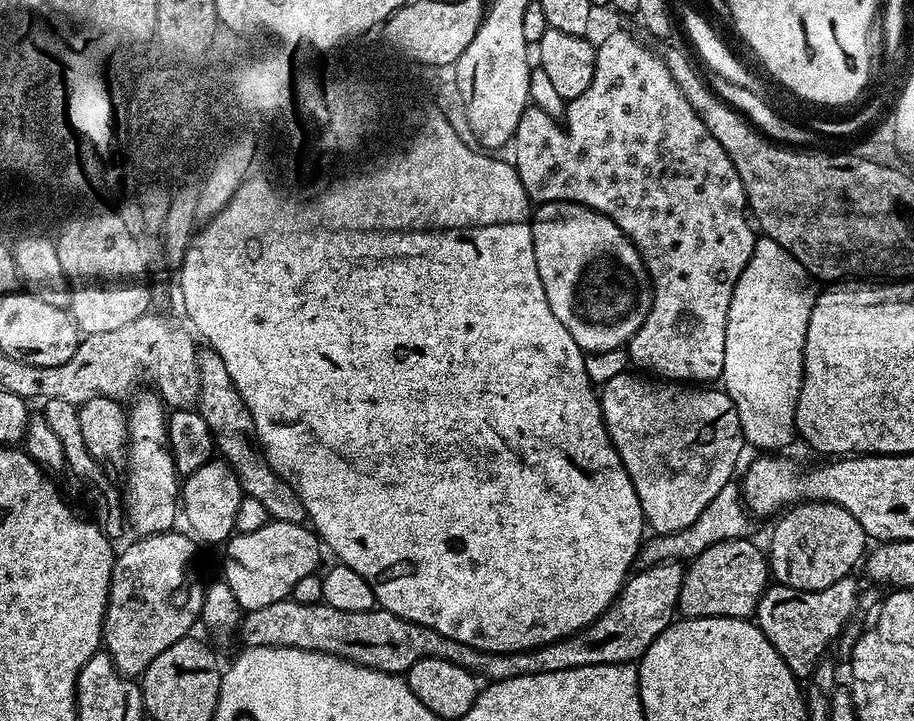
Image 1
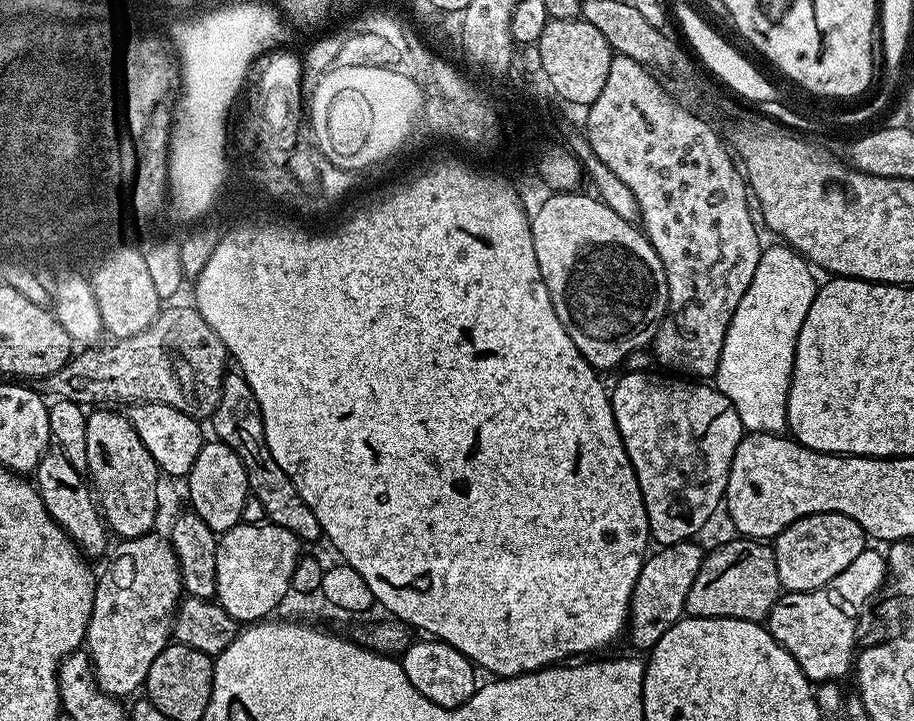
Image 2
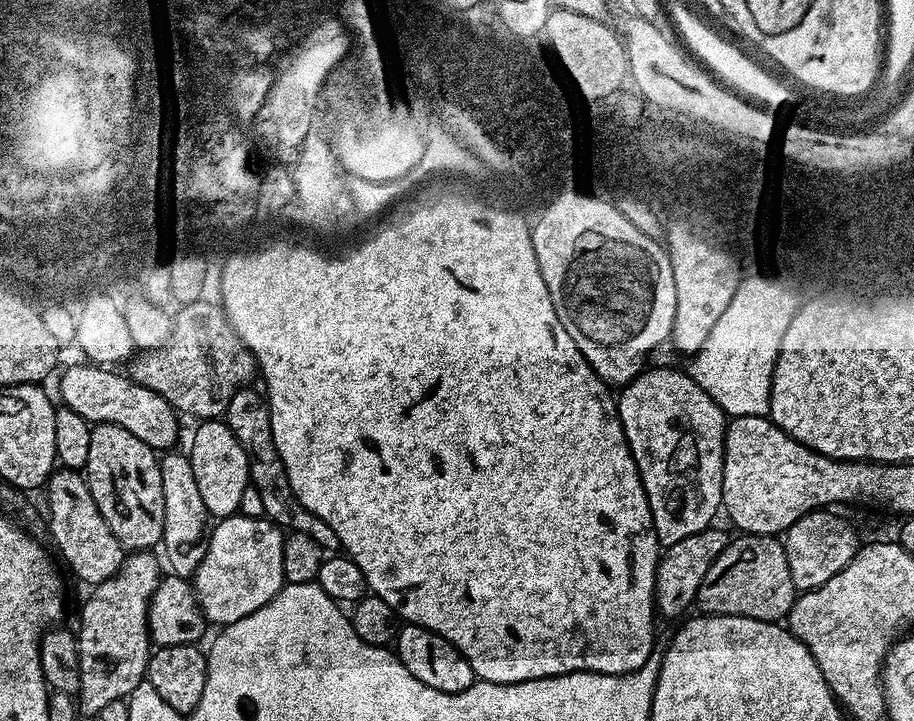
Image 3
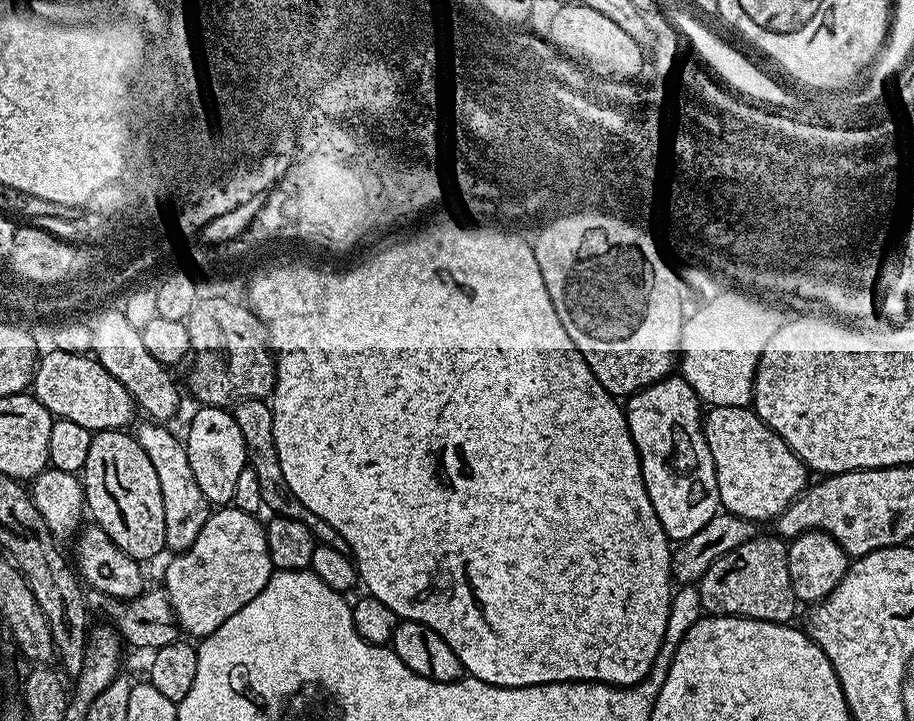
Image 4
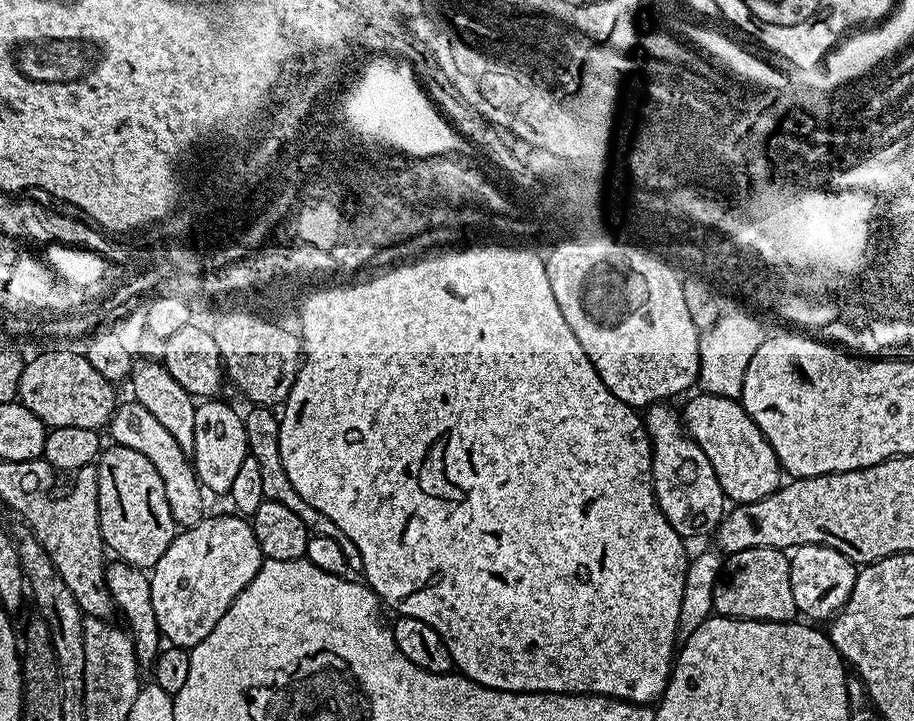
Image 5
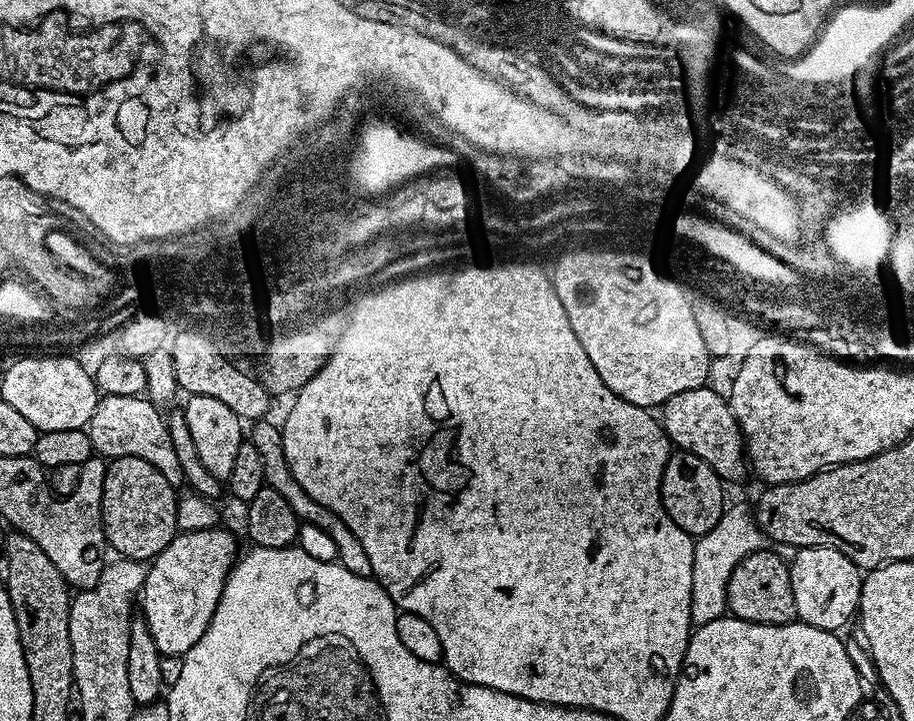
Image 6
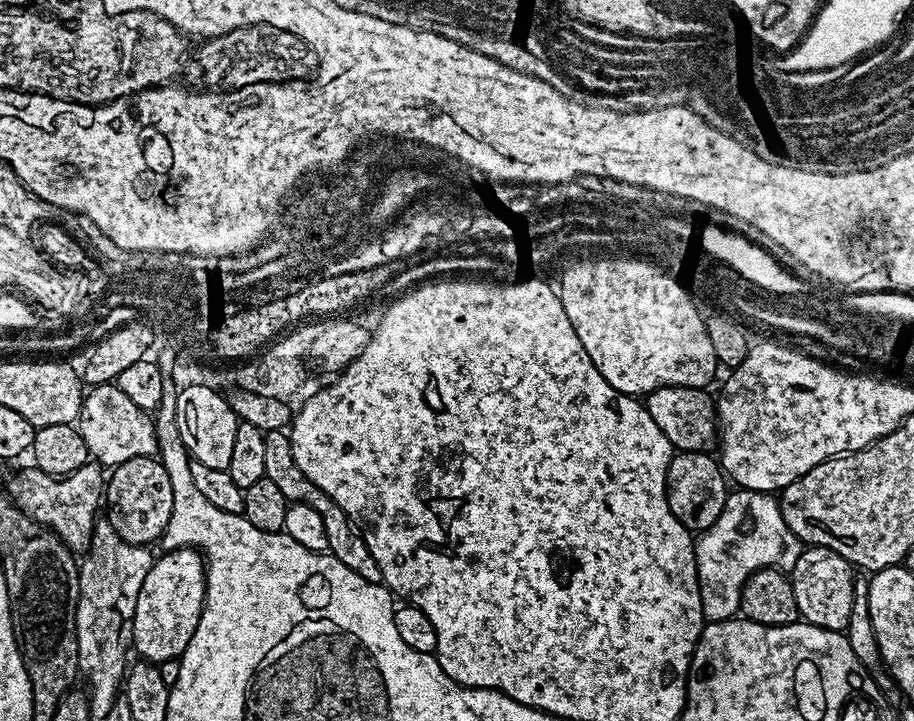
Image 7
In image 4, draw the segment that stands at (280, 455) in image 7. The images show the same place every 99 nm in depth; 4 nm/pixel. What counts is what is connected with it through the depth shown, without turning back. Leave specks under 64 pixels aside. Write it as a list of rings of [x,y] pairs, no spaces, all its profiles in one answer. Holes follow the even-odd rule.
[[[267,399],[239,400],[231,409],[231,414],[238,422],[238,430],[242,430],[248,464],[258,473],[264,508],[267,511],[270,510],[269,513],[298,518],[298,522],[306,522],[306,526],[310,526],[310,530],[316,535],[320,544],[325,544],[342,554],[351,556],[350,542],[346,542],[346,538],[342,538],[342,534],[338,534],[338,530],[334,530],[334,526],[322,522],[322,518],[318,518],[318,514],[306,510],[306,506],[302,506],[302,502],[298,502],[298,494],[294,494],[294,490],[290,490],[286,477],[282,475],[282,466],[278,462],[278,446],[274,446],[274,418],[271,403]]]

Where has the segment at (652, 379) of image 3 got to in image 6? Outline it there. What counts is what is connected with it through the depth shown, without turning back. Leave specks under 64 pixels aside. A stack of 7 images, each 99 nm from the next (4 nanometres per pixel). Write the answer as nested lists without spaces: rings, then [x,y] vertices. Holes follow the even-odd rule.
[[[673,451],[668,457],[664,473],[662,474],[662,486],[660,497],[664,508],[694,538],[705,536],[724,513],[726,501],[724,501],[724,488],[719,476],[702,458],[698,458],[689,452]]]

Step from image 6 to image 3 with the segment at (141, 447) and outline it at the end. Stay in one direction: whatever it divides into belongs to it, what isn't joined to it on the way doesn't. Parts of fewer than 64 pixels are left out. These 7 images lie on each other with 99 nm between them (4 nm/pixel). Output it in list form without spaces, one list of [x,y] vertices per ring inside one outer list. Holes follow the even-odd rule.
[[[168,450],[159,457],[162,474],[162,498],[164,499],[164,538],[162,549],[168,559],[171,575],[195,577],[202,558],[206,558],[206,546],[212,537],[214,517],[202,502],[198,481],[194,479],[191,459],[177,450]]]

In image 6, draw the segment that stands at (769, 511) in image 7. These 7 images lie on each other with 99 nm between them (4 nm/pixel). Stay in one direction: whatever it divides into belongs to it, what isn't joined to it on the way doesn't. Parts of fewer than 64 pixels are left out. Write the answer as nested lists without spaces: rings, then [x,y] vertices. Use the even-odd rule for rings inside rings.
[[[744,504],[725,507],[720,521],[705,535],[696,540],[694,562],[692,563],[692,581],[690,582],[690,614],[693,625],[714,622],[725,615],[728,606],[728,587],[730,574],[734,566],[742,562],[751,552],[761,551],[765,547],[764,531],[758,526],[753,509]]]

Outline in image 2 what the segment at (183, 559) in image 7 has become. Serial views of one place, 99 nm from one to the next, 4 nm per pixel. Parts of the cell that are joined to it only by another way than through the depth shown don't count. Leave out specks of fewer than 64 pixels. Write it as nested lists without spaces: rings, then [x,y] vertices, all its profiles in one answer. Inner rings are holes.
[[[265,522],[263,524],[246,524],[239,523],[236,524],[229,532],[223,533],[219,537],[218,543],[216,545],[216,595],[215,599],[220,603],[222,607],[226,610],[226,614],[234,617],[237,622],[260,622],[265,618],[271,617],[272,612],[280,603],[284,600],[284,595],[289,595],[291,586],[292,586],[292,575],[294,574],[294,566],[300,560],[302,555],[302,542],[299,540],[296,535],[290,530],[286,530],[282,526],[271,522]]]

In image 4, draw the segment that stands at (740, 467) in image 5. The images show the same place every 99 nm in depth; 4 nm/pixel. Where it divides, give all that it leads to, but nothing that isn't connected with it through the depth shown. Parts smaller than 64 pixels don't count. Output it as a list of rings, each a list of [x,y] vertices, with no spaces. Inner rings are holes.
[[[709,407],[704,416],[704,437],[714,458],[714,470],[718,478],[718,494],[723,511],[733,512],[753,522],[775,521],[795,500],[803,494],[810,483],[810,469],[801,462],[798,454],[786,446],[786,442],[770,426],[766,426],[751,407]]]

